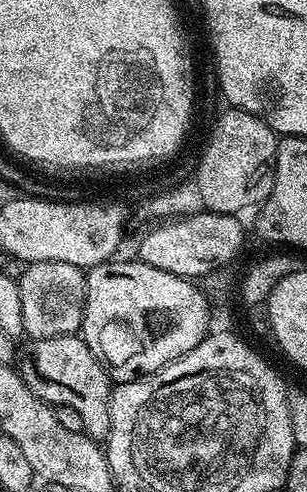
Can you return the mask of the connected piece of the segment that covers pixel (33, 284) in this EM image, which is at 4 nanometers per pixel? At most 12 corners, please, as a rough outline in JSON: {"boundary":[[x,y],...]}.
{"boundary":[[59,260],[19,274],[30,339],[76,335],[87,274]]}

